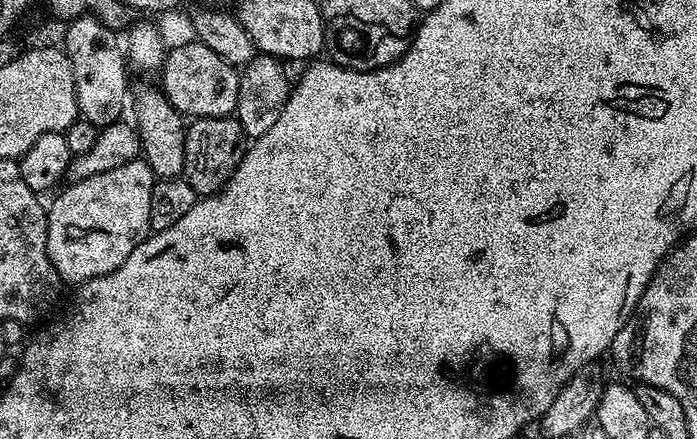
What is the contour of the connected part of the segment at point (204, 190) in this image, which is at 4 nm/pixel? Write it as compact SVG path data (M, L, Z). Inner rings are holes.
M201 116L187 125L184 133L184 171L197 197L214 196L222 191L242 162L246 137L240 121L231 116Z

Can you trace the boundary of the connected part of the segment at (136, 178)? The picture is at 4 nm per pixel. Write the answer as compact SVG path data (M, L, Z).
M137 158L126 162L126 166L117 166L115 170L106 170L106 174L94 174L85 180L78 180L69 183L68 189L57 198L53 204L47 209L48 213L48 257L50 262L54 262L54 270L58 270L61 281L72 283L72 286L79 286L86 280L93 280L99 276L110 274L114 270L118 270L118 266L122 266L122 262L126 262L126 258L130 258L130 250L134 250L134 246L141 244L145 238L150 235L150 194L152 188L157 182L157 177L153 176L150 166L143 158Z

